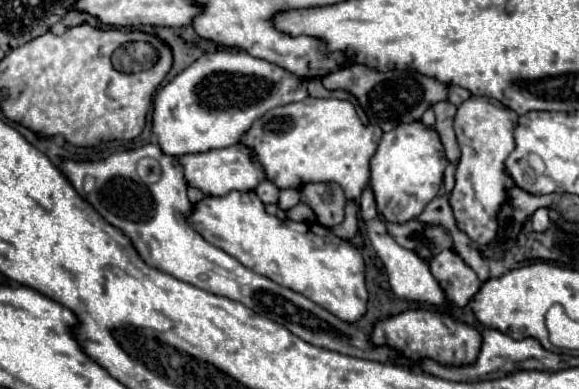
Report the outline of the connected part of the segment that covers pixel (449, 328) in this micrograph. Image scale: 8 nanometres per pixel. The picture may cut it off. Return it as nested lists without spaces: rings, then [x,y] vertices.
[[[408,309],[400,315],[382,319],[374,325],[372,331],[372,345],[382,347],[382,341],[396,349],[400,355],[412,361],[432,359],[440,365],[470,365],[476,361],[480,353],[480,333],[472,327],[454,321],[450,315],[438,309]]]

